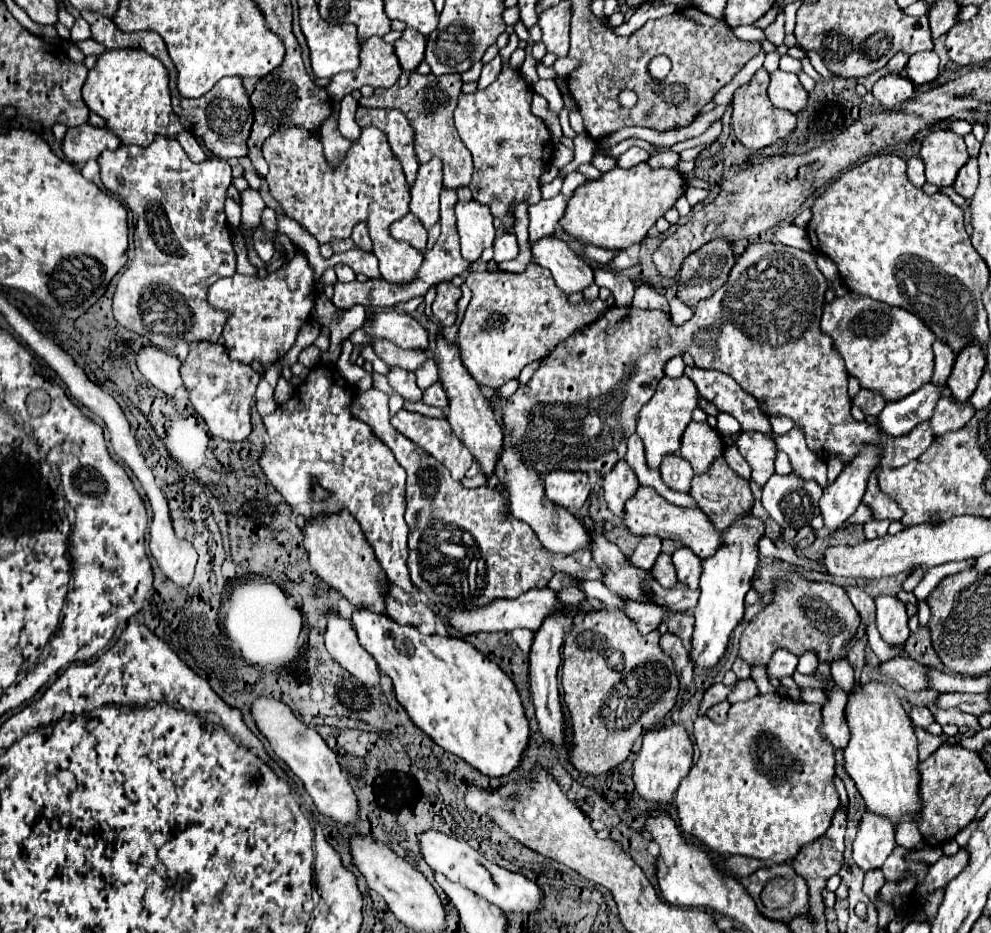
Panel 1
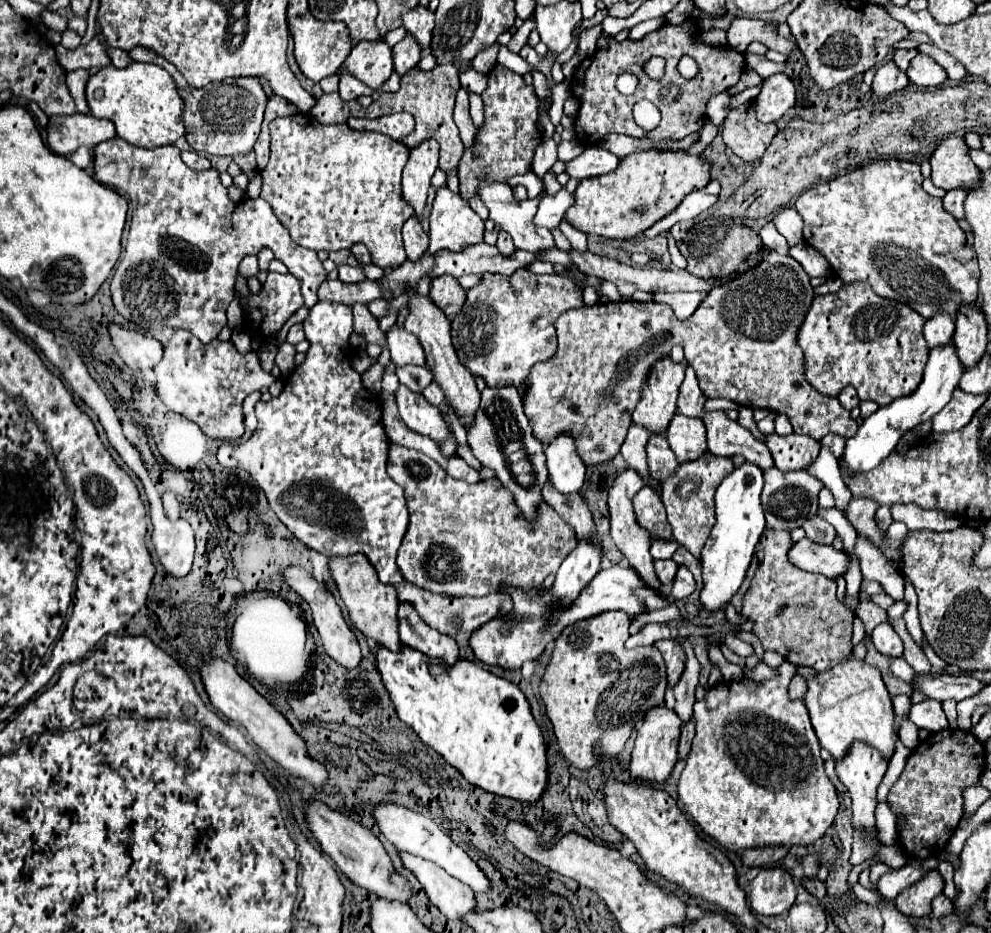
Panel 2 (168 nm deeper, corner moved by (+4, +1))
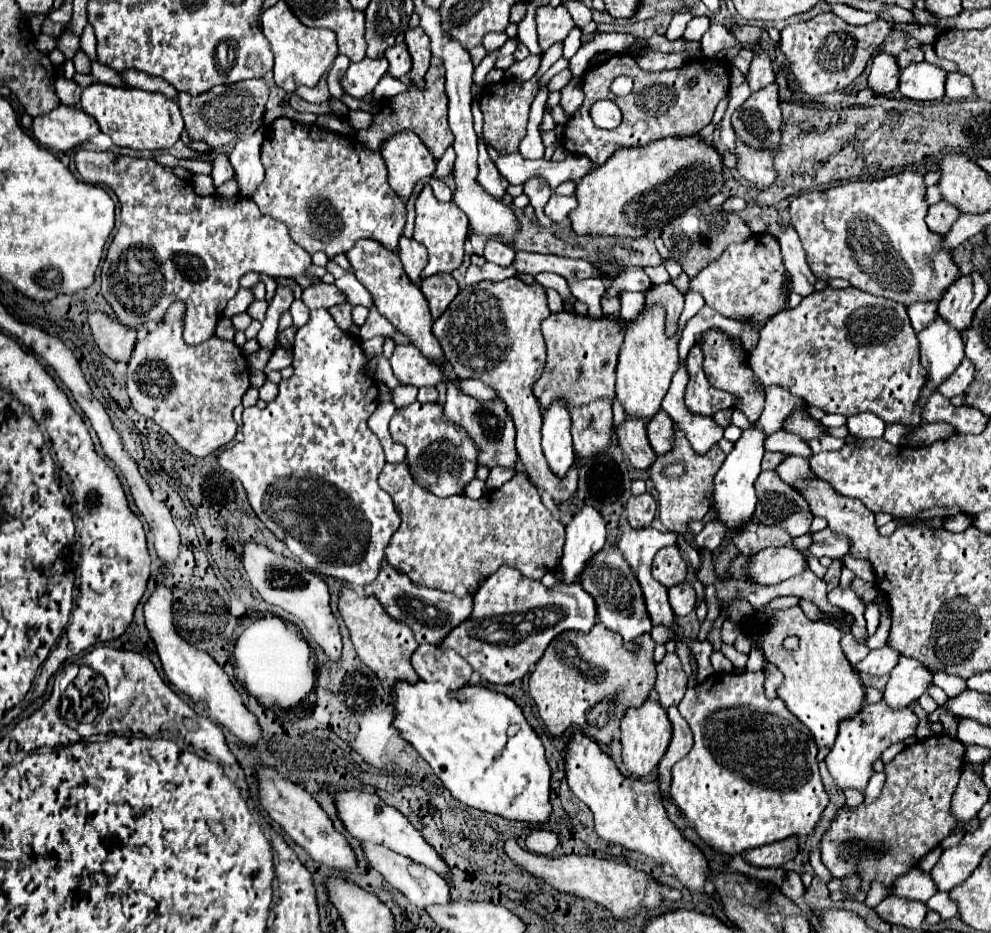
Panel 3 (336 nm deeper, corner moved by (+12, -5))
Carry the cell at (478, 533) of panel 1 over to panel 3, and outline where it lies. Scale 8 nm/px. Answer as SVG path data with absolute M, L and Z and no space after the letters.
M387 463L379 475L379 485L393 497L393 503L401 515L401 527L391 537L391 543L385 549L385 557L399 573L407 575L421 587L467 597L475 595L479 583L493 575L501 565L511 565L529 579L541 579L545 573L553 573L557 561L561 559L565 527L543 505L537 489L529 485L529 479L525 479L525 475L513 477L501 489L487 491L481 499L471 499L461 493L451 497L435 497L413 481L413 475L405 463Z

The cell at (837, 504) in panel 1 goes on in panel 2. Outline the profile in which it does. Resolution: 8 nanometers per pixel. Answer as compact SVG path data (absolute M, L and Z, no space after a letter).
M953 343L933 347L929 351L929 361L925 365L925 375L923 375L923 381L919 383L919 387L909 397L899 397L885 407L879 407L871 417L867 417L863 421L859 431L851 439L847 439L847 447L843 453L845 471L851 475L851 473L865 473L865 471L871 471L873 467L877 467L897 447L899 439L909 429L913 429L915 425L919 425L923 421L929 421L935 413L939 413L949 403L963 371L965 369L961 367L961 361L957 359L957 351L955 351Z

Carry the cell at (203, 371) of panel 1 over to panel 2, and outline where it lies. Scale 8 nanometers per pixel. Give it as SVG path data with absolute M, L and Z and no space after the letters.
M177 329L175 335L163 345L161 363L157 363L157 367L153 367L153 371L155 371L155 395L161 399L161 403L167 409L197 423L207 437L223 439L223 441L237 441L243 435L241 403L251 391L269 388L279 379L285 380L282 376L276 378L265 373L259 365L259 357L255 351L239 353L231 341L219 341L219 339L213 339L211 343L205 345L185 329Z

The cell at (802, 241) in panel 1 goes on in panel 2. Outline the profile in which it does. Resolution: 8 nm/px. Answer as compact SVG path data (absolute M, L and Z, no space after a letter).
M773 223L763 225L763 227L759 229L759 237L763 239L763 245L765 245L765 247L777 249L777 251L781 251L781 253L785 253L785 255L789 253L789 245L787 245L785 237L775 229Z

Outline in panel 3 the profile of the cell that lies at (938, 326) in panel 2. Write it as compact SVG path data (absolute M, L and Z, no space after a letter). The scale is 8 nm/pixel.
M913 303L911 307L907 307L907 313L911 317L915 333L919 333L935 321L933 317L937 317L937 303Z

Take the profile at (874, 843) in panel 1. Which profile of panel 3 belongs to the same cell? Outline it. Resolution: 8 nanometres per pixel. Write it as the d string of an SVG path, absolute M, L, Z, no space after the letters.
M879 701L875 705L865 705L865 709L861 709L861 713L857 717L843 721L841 731L837 735L837 741L825 759L827 769L833 777L833 781L837 783L837 787L839 789L857 789L859 793L863 793L869 779L875 773L873 763L881 757L881 753L889 745L915 735L917 725L919 725L919 719L909 707L903 707L899 711L891 711L885 701Z

